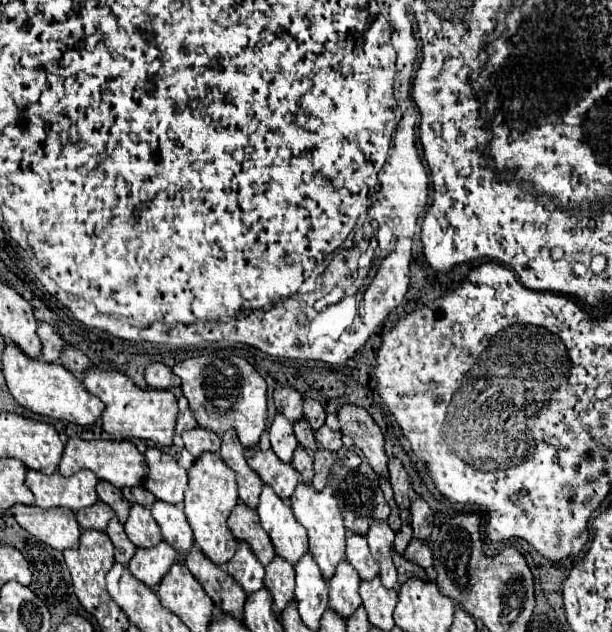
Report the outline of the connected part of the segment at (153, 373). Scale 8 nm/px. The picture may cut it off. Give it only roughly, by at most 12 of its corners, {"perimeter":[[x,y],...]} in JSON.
{"perimeter":[[162,363],[146,369],[146,383],[152,389],[180,387],[180,377]]}

